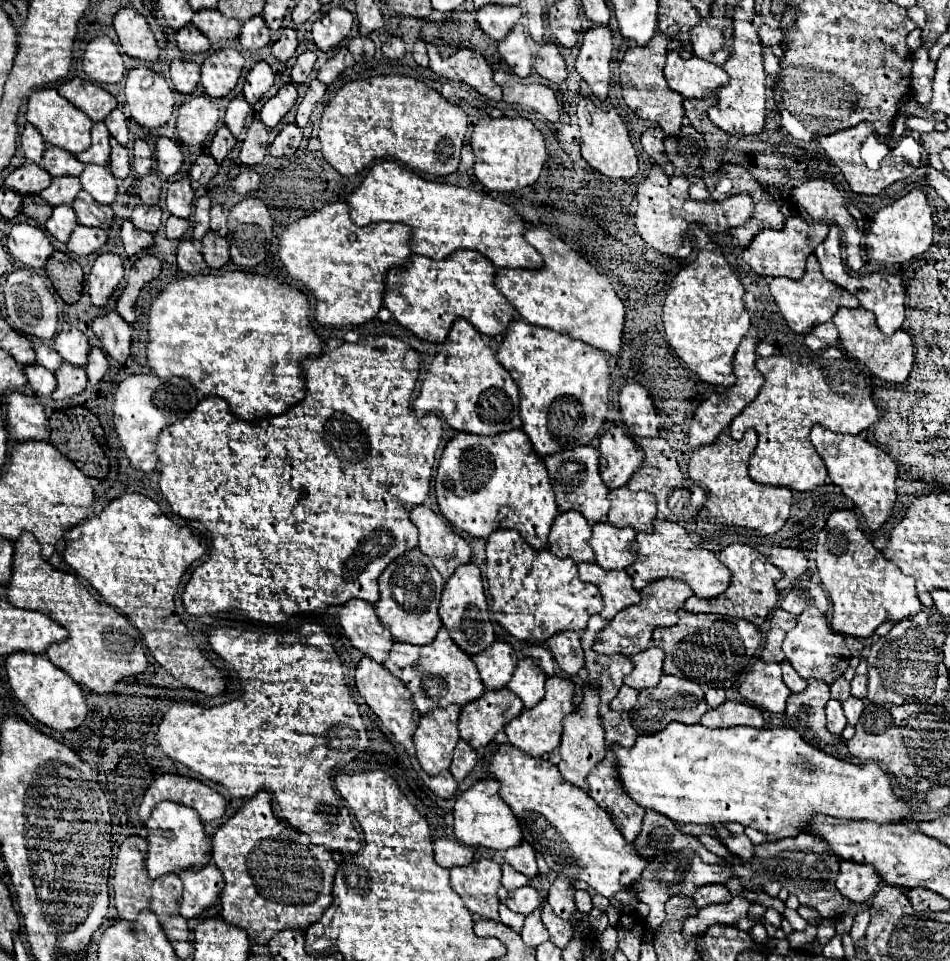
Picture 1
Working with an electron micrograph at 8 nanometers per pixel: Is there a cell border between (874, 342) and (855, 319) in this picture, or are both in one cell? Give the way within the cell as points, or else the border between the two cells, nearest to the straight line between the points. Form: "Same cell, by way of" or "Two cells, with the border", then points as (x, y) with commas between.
Same cell, by way of (862, 333)

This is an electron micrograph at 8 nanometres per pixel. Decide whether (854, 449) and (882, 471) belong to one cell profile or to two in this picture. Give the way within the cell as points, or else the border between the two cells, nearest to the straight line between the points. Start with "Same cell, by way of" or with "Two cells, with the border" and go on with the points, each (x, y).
Same cell, by way of (873, 468)

